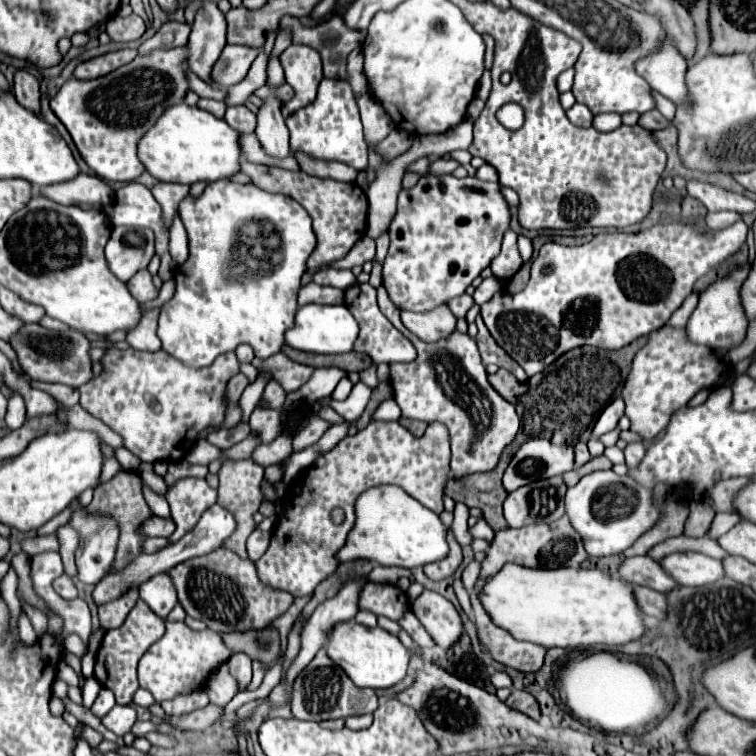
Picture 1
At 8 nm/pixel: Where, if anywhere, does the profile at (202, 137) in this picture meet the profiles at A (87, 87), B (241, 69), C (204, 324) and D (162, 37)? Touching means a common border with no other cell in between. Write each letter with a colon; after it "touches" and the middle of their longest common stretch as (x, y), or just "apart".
A: touches (147, 132)
B: apart
C: touches (219, 179)
D: apart

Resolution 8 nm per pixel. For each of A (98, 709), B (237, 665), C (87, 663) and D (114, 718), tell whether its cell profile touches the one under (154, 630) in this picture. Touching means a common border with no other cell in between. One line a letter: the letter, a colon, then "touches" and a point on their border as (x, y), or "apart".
A: touches (111, 692)
B: apart
C: touches (94, 664)
D: touches (123, 705)

